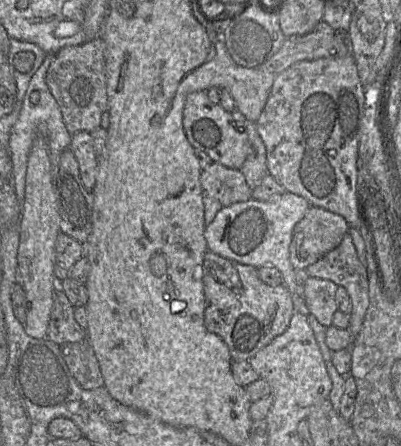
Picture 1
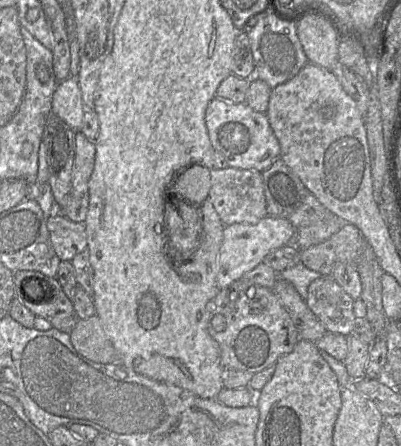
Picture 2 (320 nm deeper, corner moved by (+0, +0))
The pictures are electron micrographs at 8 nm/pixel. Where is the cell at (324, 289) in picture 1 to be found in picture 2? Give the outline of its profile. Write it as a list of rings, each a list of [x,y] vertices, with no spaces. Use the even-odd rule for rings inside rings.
[[[321,276],[309,285],[306,305],[327,332],[347,337],[357,327],[354,301],[331,276]]]

